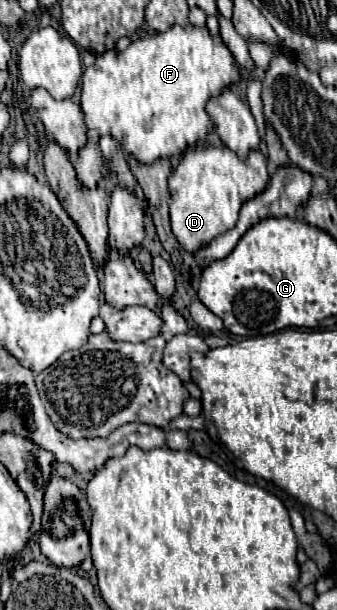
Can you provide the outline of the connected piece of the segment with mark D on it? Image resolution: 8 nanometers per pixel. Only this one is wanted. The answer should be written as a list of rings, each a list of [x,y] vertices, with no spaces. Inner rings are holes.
[[[199,148],[187,150],[169,176],[169,210],[171,210],[171,230],[189,254],[195,254],[199,248],[207,246],[215,236],[231,230],[237,222],[241,204],[251,200],[255,194],[263,192],[269,182],[267,158],[255,150],[247,160],[239,160],[229,148]],[[221,176],[223,176],[223,194],[221,194]]]

